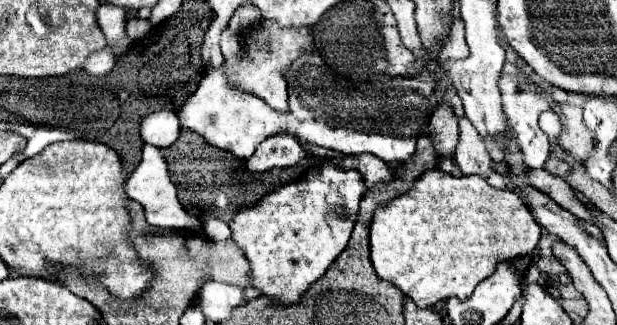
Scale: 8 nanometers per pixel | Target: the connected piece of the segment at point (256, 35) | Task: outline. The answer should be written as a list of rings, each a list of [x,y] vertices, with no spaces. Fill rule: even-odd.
[[[260,20],[260,30],[252,30],[244,40],[256,40],[254,44],[242,44],[238,52],[238,66],[226,66],[226,78],[230,86],[244,94],[262,98],[276,112],[288,112],[288,92],[286,92],[286,74],[292,68],[292,62],[298,56],[314,52],[314,40],[310,28],[280,28],[270,20]]]

